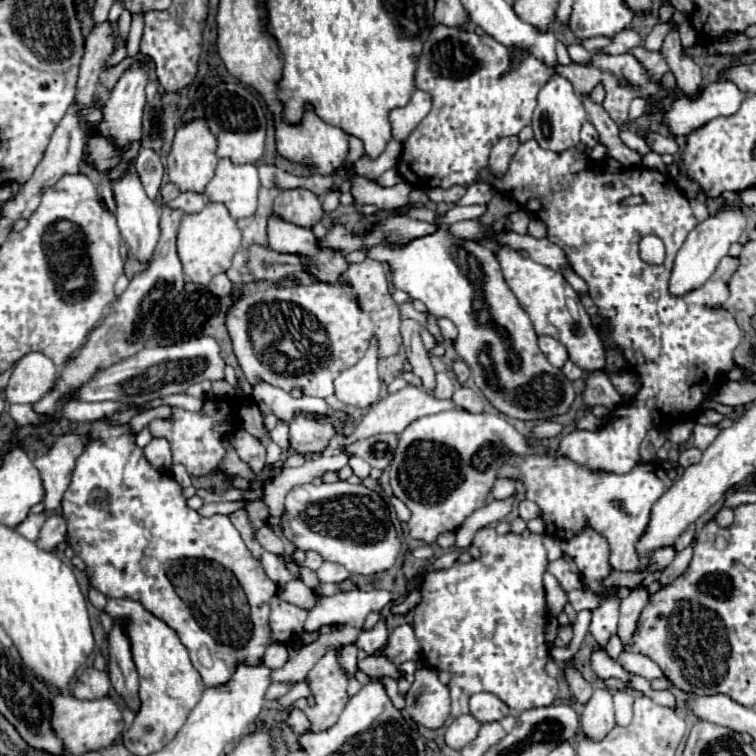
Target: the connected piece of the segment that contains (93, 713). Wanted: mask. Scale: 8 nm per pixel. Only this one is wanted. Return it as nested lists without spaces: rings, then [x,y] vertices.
[[[55,695],[51,701],[51,727],[55,735],[63,741],[63,747],[73,755],[83,755],[89,751],[101,751],[109,747],[123,731],[123,717],[117,703],[111,697],[101,697],[93,701],[81,701],[73,695]]]

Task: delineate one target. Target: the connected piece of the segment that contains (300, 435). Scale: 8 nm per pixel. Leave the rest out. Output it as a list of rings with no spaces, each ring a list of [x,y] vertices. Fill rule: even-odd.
[[[297,411],[289,423],[289,445],[297,451],[321,453],[333,435],[341,433],[343,425],[333,421],[321,421],[319,415],[311,417],[305,411]]]

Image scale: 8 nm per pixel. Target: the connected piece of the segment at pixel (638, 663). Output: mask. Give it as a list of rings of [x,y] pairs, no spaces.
[[[623,651],[623,653],[619,655],[617,661],[619,661],[619,665],[621,665],[623,669],[641,675],[641,677],[645,677],[647,681],[665,677],[663,671],[659,669],[659,665],[657,665],[655,661],[651,661],[649,657],[645,657],[645,655],[635,655],[635,653],[627,653],[627,651]]]

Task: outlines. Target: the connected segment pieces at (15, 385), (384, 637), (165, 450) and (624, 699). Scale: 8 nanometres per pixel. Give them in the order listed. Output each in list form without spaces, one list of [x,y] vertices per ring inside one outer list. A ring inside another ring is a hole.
[[[43,353],[23,355],[7,383],[5,399],[9,403],[37,403],[55,383],[57,367]]]
[[[381,617],[373,629],[361,629],[355,645],[363,651],[367,651],[367,655],[375,655],[377,651],[381,651],[389,641],[389,631],[385,625],[385,617]]]
[[[155,437],[147,447],[145,447],[145,457],[151,461],[151,465],[159,471],[169,471],[171,469],[171,447],[169,441],[163,437]]]
[[[613,691],[615,701],[615,722],[617,725],[627,725],[633,713],[633,697],[627,691]]]

